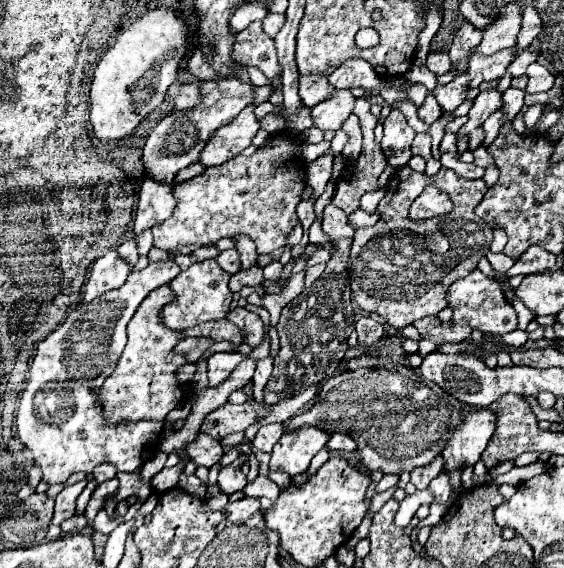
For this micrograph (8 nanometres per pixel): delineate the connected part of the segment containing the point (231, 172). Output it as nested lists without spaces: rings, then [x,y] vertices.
[[[290,132],[274,134],[252,156],[239,154],[220,166],[206,168],[198,178],[176,184],[176,208],[168,220],[152,228],[154,246],[190,254],[190,250],[214,244],[220,238],[246,234],[256,244],[258,254],[272,254],[282,248],[286,236],[298,224],[296,206],[302,200],[307,180],[302,138],[278,138],[280,134]]]

